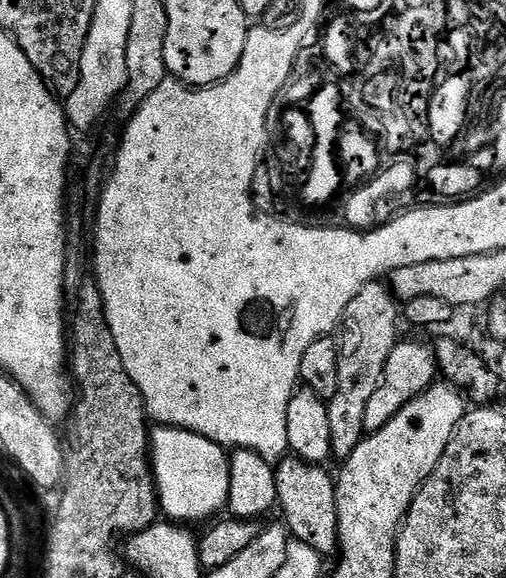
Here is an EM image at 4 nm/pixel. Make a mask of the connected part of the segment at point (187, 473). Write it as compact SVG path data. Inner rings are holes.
M154 427L151 432L151 467L160 511L164 515L166 512L169 515L166 517L170 521L180 522L185 526L193 526L196 520L210 519L209 521L212 521L218 514L224 513L229 502L229 491L231 490L229 458L230 453L226 449L199 434L188 432L182 428Z

